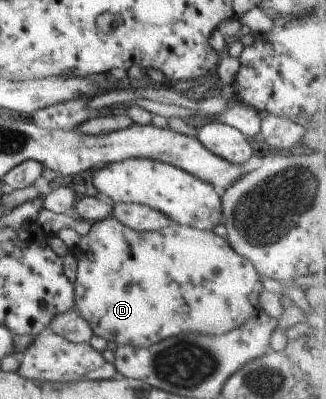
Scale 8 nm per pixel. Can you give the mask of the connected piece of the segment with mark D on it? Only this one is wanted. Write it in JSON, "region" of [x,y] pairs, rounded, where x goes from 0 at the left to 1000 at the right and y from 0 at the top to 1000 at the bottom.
{"region":[[[334,539],[298,556],[276,561],[267,586],[245,591],[242,607],[212,627],[230,647],[233,694],[221,707],[227,777],[261,802],[291,842],[307,842],[325,855],[353,857],[356,865],[396,865],[414,872],[463,867],[500,847],[543,842],[555,832],[604,832],[604,837],[641,837],[647,842],[699,835],[709,825],[736,820],[764,794],[801,782],[794,769],[794,737],[810,727],[794,704],[791,682],[755,647],[733,642],[702,614],[693,599],[678,596],[647,574],[610,576],[589,566],[558,561],[518,561],[472,579],[414,579],[371,561],[353,544]]]}

